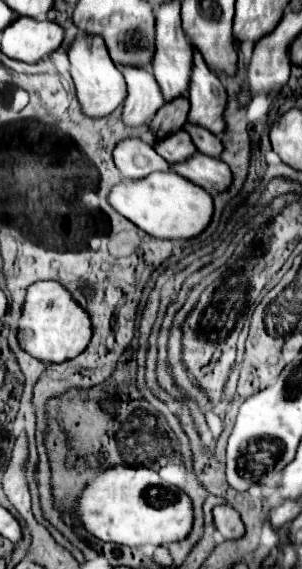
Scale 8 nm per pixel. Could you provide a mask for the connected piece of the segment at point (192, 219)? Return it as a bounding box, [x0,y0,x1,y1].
[108,172,212,238]

